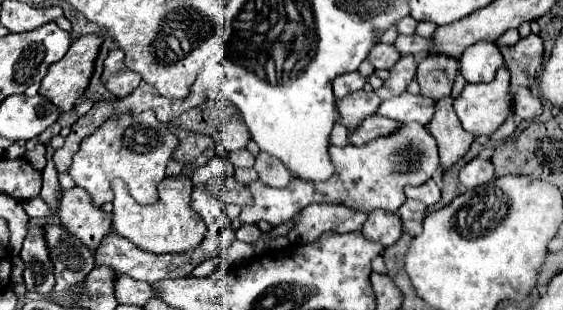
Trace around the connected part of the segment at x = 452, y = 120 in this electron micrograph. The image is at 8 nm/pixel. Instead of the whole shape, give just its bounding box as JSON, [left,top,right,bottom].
[429,97,473,171]

